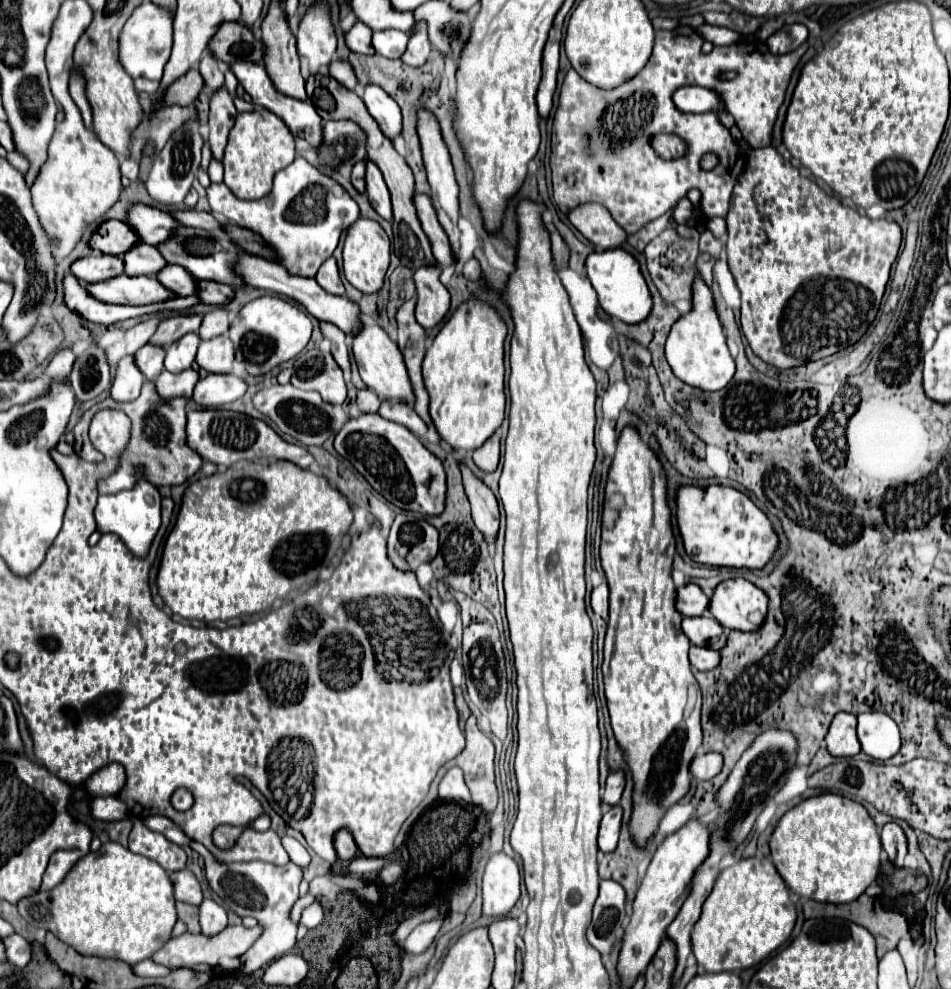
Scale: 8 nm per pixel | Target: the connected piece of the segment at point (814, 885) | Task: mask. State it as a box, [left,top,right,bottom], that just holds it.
[771,794,881,902]

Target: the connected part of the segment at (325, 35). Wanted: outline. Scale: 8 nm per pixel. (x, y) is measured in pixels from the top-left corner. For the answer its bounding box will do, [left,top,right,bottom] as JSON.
[297,4,335,74]

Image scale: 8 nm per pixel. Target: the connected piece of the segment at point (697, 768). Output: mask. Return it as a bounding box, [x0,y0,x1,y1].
[691,752,723,780]

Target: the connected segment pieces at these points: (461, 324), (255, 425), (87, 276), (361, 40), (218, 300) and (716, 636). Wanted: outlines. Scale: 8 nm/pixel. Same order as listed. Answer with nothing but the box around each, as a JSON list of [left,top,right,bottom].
[[423,298,505,450],[187,410,313,468],[71,254,123,282],[345,22,373,54],[197,280,233,306],[681,614,727,650]]

